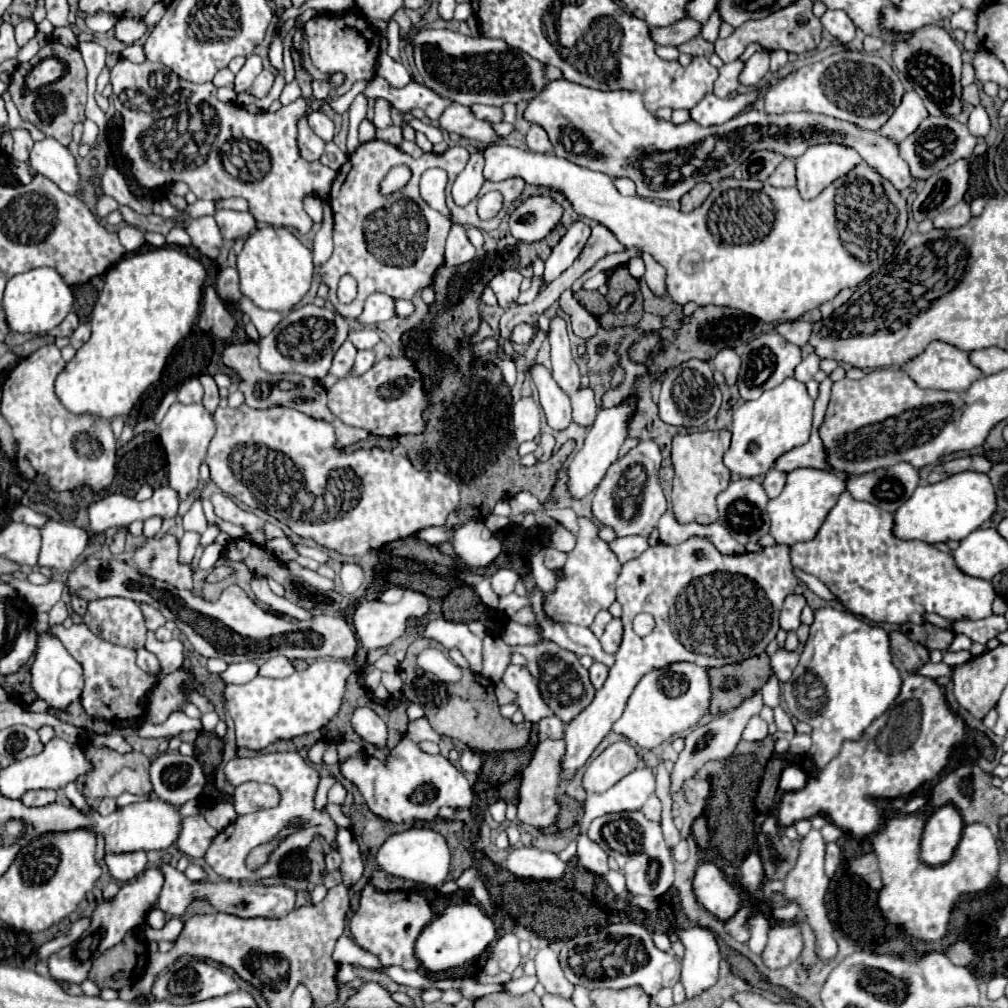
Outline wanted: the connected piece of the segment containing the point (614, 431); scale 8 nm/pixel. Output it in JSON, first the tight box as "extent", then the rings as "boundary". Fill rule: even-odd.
{"extent":[565,394,639,500],"boundary":[[[629,394],[623,402],[611,406],[611,408],[599,410],[597,420],[591,426],[591,432],[587,434],[583,446],[577,450],[575,458],[567,466],[567,484],[565,486],[567,486],[567,492],[571,494],[571,498],[581,500],[587,494],[591,494],[599,486],[599,482],[605,476],[607,468],[617,460],[623,442],[629,436],[629,422],[637,412],[637,400],[639,398],[635,394]]]}

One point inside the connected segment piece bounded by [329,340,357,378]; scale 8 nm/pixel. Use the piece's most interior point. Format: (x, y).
(343, 362)

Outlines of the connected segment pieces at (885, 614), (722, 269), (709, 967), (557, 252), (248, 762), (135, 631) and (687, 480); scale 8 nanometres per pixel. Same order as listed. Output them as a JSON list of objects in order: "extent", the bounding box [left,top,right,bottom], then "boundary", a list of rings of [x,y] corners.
[{"extent":[789,492,995,624],"boundary":[[[849,492],[839,496],[835,508],[827,514],[827,520],[819,528],[817,536],[809,542],[797,542],[789,546],[793,566],[807,574],[817,576],[839,600],[841,604],[857,616],[871,622],[891,622],[891,624],[921,624],[923,614],[935,612],[947,620],[981,620],[991,616],[991,604],[995,600],[995,590],[991,582],[963,574],[951,554],[933,548],[931,544],[919,540],[899,540],[893,534],[893,514],[877,508],[869,502],[855,500]]]},{"extent":[483,146,909,324],"boundary":[[[489,146],[485,150],[483,174],[487,180],[495,182],[509,176],[521,176],[529,184],[549,186],[563,192],[579,216],[601,222],[617,236],[625,248],[639,248],[643,252],[649,252],[667,270],[665,284],[673,304],[685,306],[687,302],[695,302],[697,306],[713,304],[741,308],[743,312],[757,316],[767,324],[777,320],[797,320],[801,314],[833,300],[843,288],[857,288],[865,278],[873,274],[873,270],[877,272],[893,258],[909,218],[907,200],[889,180],[879,176],[865,162],[855,166],[845,178],[829,184],[813,200],[803,200],[797,188],[773,188],[767,182],[759,180],[725,178],[717,188],[713,188],[707,200],[689,214],[647,198],[621,196],[609,176],[581,168],[555,154],[537,154],[513,146]]]},{"extent":[681,928,719,998],"boundary":[[[707,928],[681,930],[681,942],[685,944],[685,956],[681,960],[681,984],[685,986],[687,998],[703,994],[717,982],[719,976],[719,946],[715,934]]]},{"extent":[545,220,591,280],"boundary":[[[583,220],[573,222],[567,228],[567,234],[561,238],[561,242],[553,248],[551,256],[545,260],[545,280],[555,280],[561,272],[565,272],[581,254],[585,242],[591,236],[591,226]]]},{"extent":[225,752,319,798],"boundary":[[[273,752],[273,754],[259,754],[255,758],[235,758],[227,762],[225,774],[233,786],[243,784],[247,780],[273,784],[275,788],[279,788],[281,798],[315,798],[315,790],[319,784],[317,770],[297,752]]]},{"extent":[83,598,145,648],"boundary":[[[101,598],[91,600],[83,616],[83,622],[89,630],[117,646],[125,648],[143,648],[145,646],[145,618],[139,610],[139,604],[127,598]]]},{"extent":[671,430,731,524],"boundary":[[[705,430],[693,434],[675,434],[671,444],[671,460],[675,466],[673,480],[673,512],[681,524],[701,522],[709,524],[717,520],[715,498],[721,490],[729,486],[731,472],[723,464],[723,454],[729,448],[731,432],[725,430]]]}]

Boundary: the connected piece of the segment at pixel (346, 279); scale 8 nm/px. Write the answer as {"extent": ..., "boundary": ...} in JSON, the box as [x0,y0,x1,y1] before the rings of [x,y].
{"extent":[337,274,357,304],"boundary":[[[349,274],[341,276],[339,288],[337,288],[337,298],[339,298],[339,302],[349,304],[349,302],[355,300],[355,296],[357,296],[357,282],[355,282]]]}

